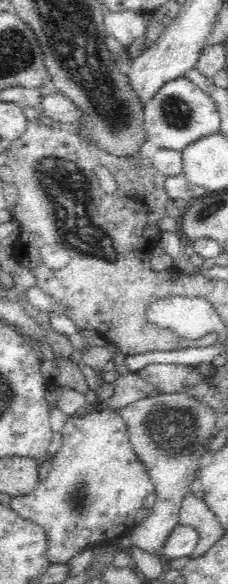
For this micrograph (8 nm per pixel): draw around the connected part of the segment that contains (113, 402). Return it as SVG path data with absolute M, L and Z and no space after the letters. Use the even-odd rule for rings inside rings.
M131 372L121 374L113 385L114 394L109 399L100 400L98 408L117 412L117 409L127 407L129 403L146 398L148 395L155 396L159 394L157 386L147 383L137 374Z

